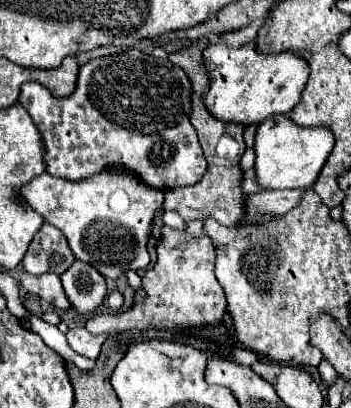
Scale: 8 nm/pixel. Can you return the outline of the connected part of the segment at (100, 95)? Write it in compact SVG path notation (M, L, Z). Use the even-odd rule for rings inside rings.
M136 49L92 59L78 69L76 89L70 97L54 97L40 83L22 83L18 103L30 113L40 131L46 173L54 177L80 181L94 173L102 173L108 167L122 167L146 185L168 191L174 187L196 185L206 171L206 159L190 123L190 81L186 73L170 61L160 61Z

